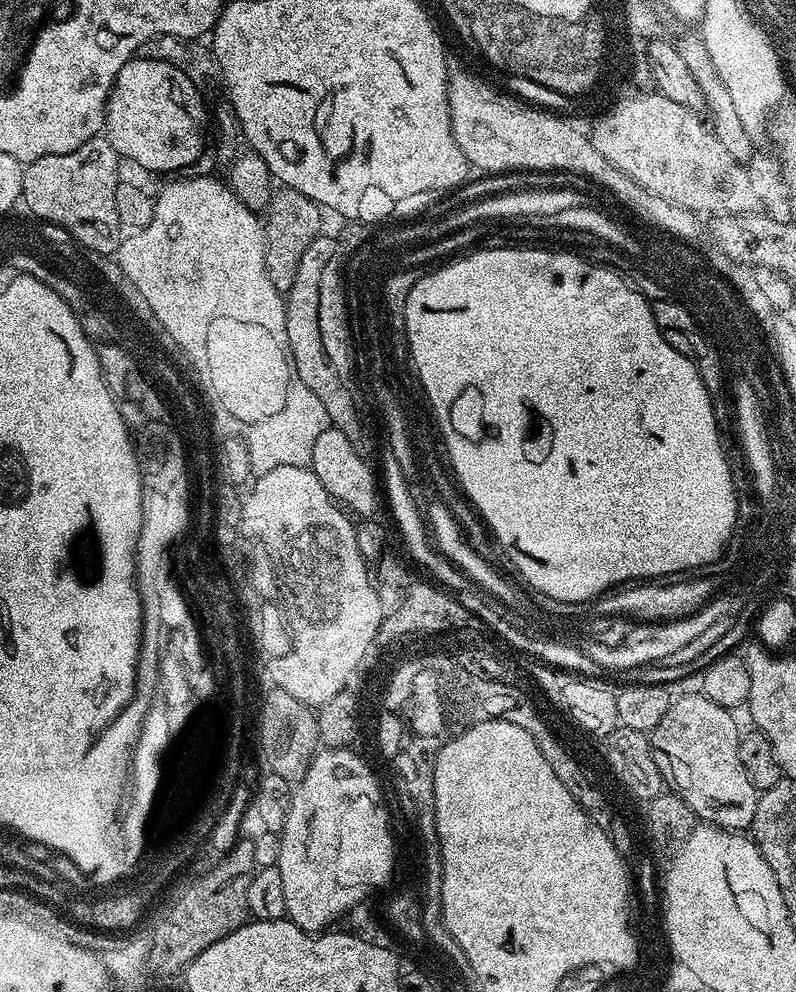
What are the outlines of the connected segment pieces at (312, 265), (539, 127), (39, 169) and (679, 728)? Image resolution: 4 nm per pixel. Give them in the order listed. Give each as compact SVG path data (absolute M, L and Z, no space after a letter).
M321 234L317 236L314 242L310 242L310 246L306 246L306 254L302 254L302 258L298 262L298 274L294 274L294 286L290 286L286 293L286 303L284 306L284 313L286 314L286 338L288 339L288 353L292 356L298 378L302 378L302 382L306 382L306 386L310 386L310 390L314 390L318 402L322 402L322 406L326 406L329 425L342 430L342 434L346 434L346 438L350 438L350 442L356 445L360 433L356 423L356 416L351 406L352 396L349 391L348 351L345 332L318 332L316 330L316 304L318 304L318 280L320 280L320 250L322 250L322 254L326 254L326 250L330 250L330 248L332 246L326 242L326 234Z
M460 72L448 82L448 109L452 133L456 145L462 150L469 165L483 165L484 174L505 172L571 172L573 176L591 179L593 185L604 181L604 192L616 195L626 207L640 216L649 216L649 221L661 219L662 201L638 186L622 170L609 167L591 146L591 138L584 140L576 132L575 119L563 120L552 112L543 112L532 104L523 104L496 88L491 88L476 76Z
M103 135L78 146L78 150L70 150L70 154L38 158L24 170L23 207L32 205L40 213L41 221L49 225L57 221L64 224L66 230L75 232L80 238L83 249L115 253L120 164L121 157L114 154L110 142Z
M707 694L700 696L679 696L662 714L662 722L650 733L650 743L654 762L658 762L658 770L664 775L665 781L694 810L697 821L705 825L716 825L722 829L751 829L758 793L755 786L746 778L746 766L742 766L740 757L741 729L736 729L736 720L731 711L718 706Z

